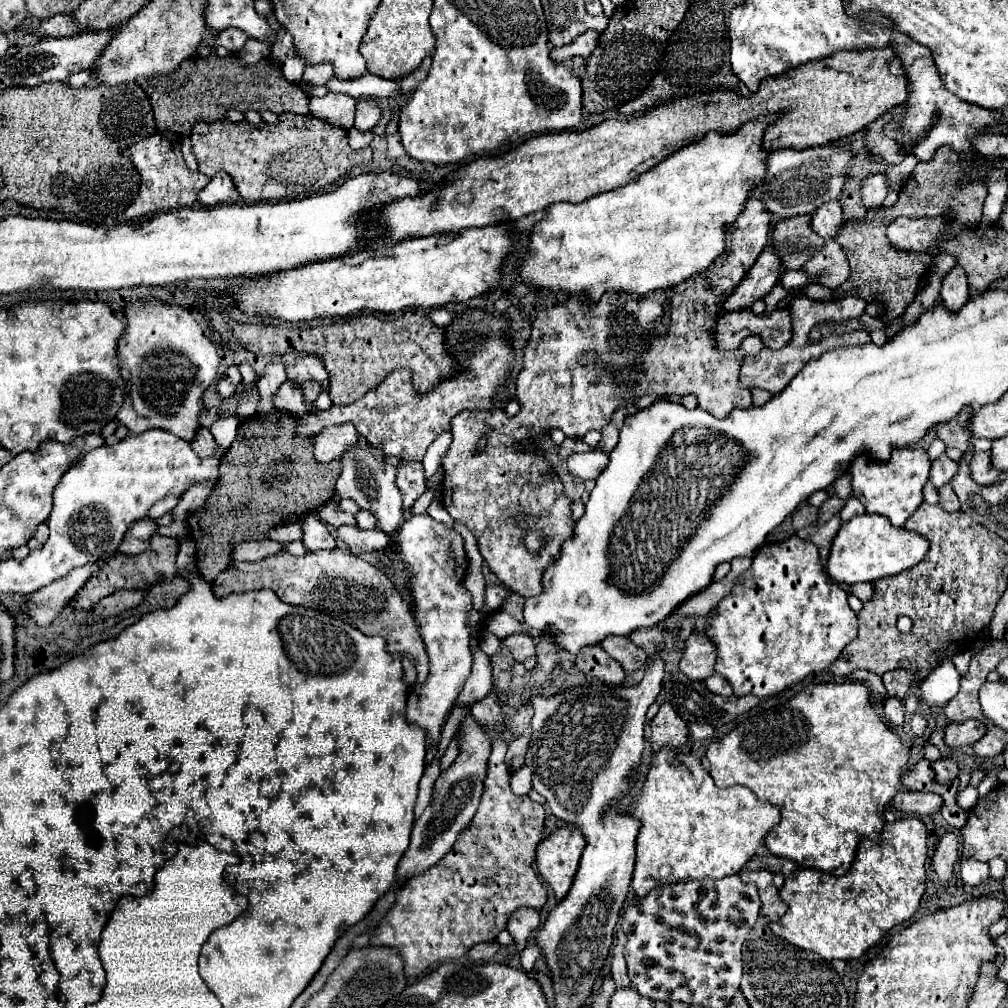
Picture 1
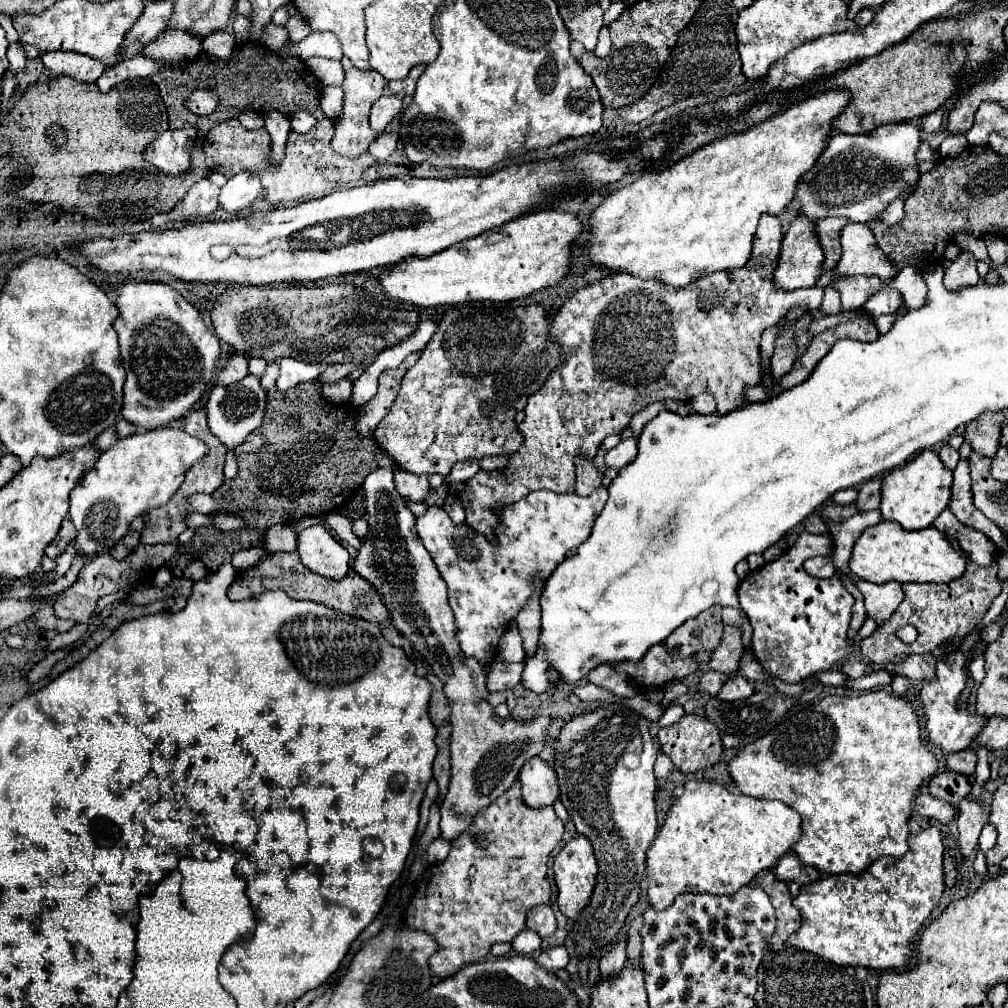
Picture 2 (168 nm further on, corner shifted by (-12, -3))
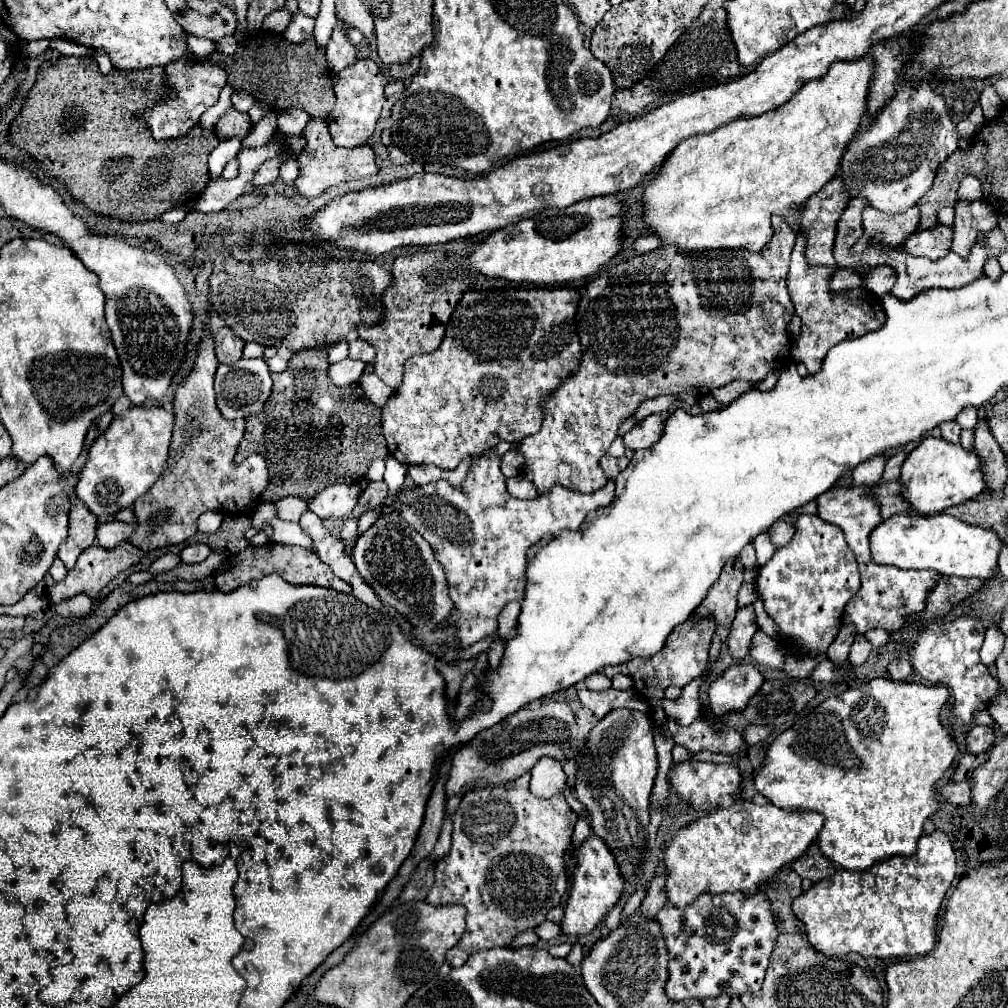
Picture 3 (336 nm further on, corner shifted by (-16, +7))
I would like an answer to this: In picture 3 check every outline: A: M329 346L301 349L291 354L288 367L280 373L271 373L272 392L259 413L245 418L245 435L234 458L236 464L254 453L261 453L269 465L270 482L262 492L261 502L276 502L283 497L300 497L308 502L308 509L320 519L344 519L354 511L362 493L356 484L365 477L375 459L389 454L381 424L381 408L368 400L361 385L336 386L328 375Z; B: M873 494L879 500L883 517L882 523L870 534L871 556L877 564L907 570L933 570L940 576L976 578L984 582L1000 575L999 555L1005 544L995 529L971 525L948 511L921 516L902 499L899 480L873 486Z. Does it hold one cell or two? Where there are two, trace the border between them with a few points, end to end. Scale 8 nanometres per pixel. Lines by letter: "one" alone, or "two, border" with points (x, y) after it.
A: two, border (355, 483), (330, 484), (322, 488), (307, 501)
B: two, border (918, 514), (893, 514), (883, 520)

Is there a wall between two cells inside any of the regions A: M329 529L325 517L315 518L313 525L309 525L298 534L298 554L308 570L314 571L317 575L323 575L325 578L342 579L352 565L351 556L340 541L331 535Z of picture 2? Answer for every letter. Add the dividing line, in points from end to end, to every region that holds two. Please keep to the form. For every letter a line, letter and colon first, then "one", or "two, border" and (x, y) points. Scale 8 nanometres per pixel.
A: one

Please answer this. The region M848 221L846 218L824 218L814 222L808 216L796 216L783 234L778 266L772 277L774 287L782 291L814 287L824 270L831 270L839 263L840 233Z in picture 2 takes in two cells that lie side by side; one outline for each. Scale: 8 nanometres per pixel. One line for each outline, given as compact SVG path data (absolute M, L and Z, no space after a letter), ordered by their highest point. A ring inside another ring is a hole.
M796 216L789 226L784 231L781 241L778 266L772 277L773 285L782 291L814 287L824 271L822 268L824 255L818 242L815 222L810 220L808 216Z
M824 218L815 221L818 242L822 248L824 261L823 270L833 269L841 256L840 233L849 219Z

